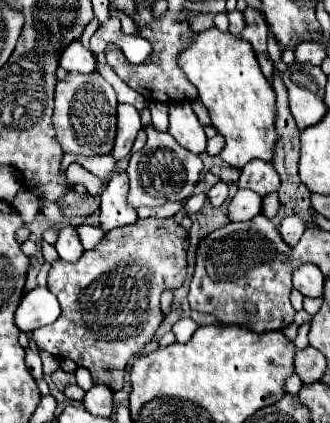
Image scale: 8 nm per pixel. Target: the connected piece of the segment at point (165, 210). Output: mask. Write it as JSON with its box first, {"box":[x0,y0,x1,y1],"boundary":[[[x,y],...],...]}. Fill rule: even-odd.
{"box":[137,203,181,219],"boundary":[[[165,203],[161,207],[139,207],[137,213],[139,213],[139,219],[143,217],[173,217],[175,213],[179,213],[181,209],[181,203]]]}

